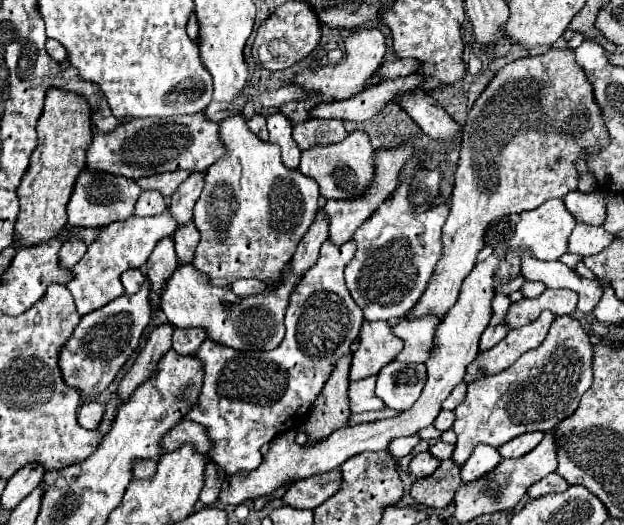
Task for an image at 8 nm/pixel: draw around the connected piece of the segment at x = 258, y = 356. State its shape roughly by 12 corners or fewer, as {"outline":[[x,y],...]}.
{"outline":[[321,245],[277,349],[203,341],[185,415],[237,475],[303,423],[363,323]]}

